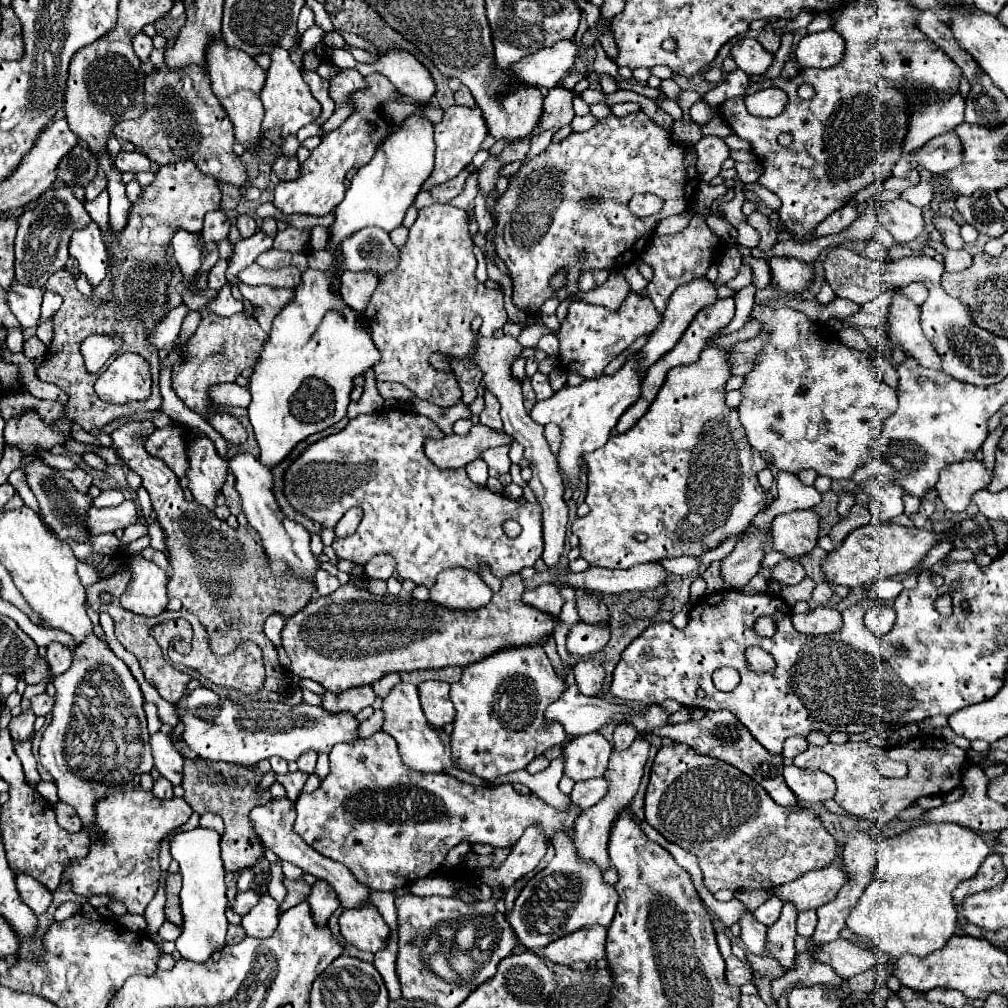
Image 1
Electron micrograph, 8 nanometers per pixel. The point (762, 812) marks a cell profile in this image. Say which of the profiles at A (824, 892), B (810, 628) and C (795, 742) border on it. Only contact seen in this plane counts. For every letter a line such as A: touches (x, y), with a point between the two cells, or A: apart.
A: touches (806, 872)
B: apart
C: apart

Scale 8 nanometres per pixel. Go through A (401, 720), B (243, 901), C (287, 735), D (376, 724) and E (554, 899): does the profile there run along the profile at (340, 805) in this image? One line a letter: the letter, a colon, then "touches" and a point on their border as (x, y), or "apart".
A: touches (404, 763)
B: apart
C: touches (342, 742)
D: touches (371, 734)
E: touches (559, 830)

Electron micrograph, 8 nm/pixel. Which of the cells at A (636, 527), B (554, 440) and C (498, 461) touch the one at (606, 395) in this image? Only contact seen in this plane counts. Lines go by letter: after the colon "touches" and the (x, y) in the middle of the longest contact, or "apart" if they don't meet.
A: touches (598, 447)
B: touches (560, 432)
C: apart

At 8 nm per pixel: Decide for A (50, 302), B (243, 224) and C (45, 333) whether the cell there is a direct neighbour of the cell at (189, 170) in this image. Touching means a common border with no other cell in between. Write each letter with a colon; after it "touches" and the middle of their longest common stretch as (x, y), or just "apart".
A: touches (60, 296)
B: apart
C: touches (52, 334)

